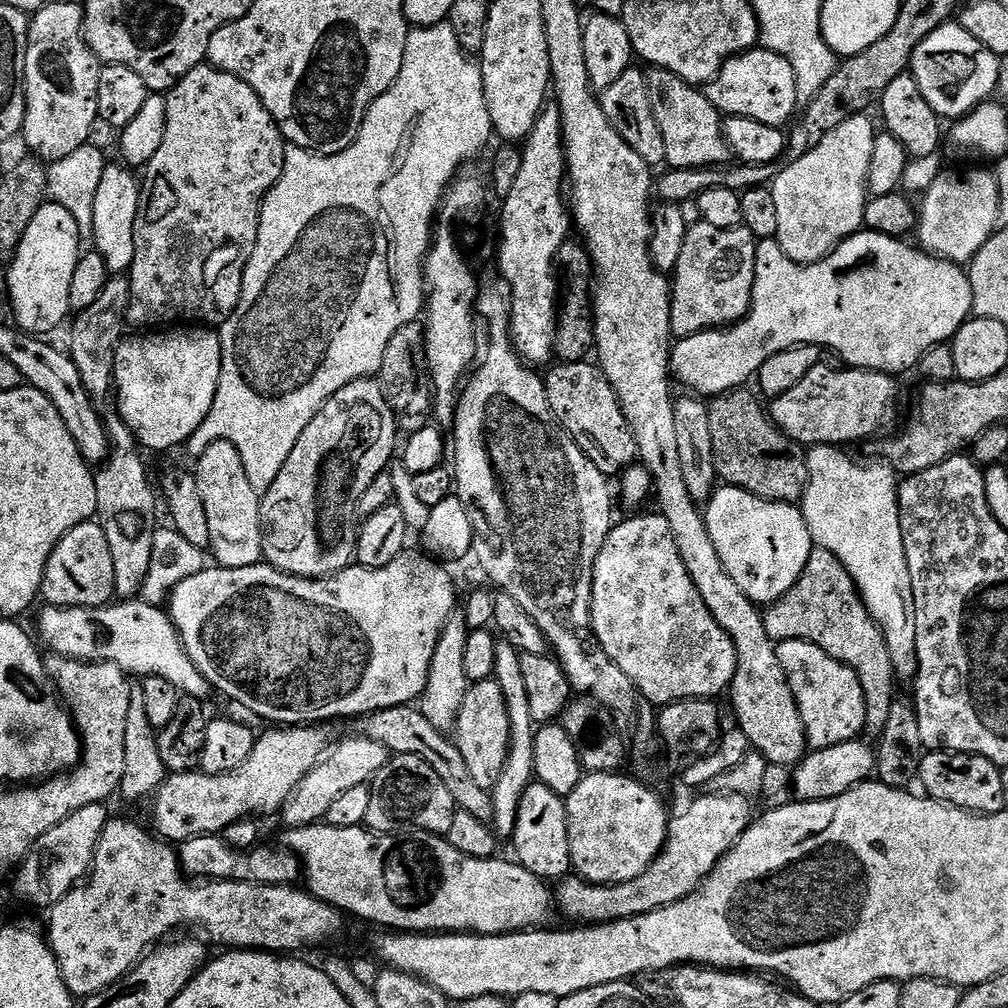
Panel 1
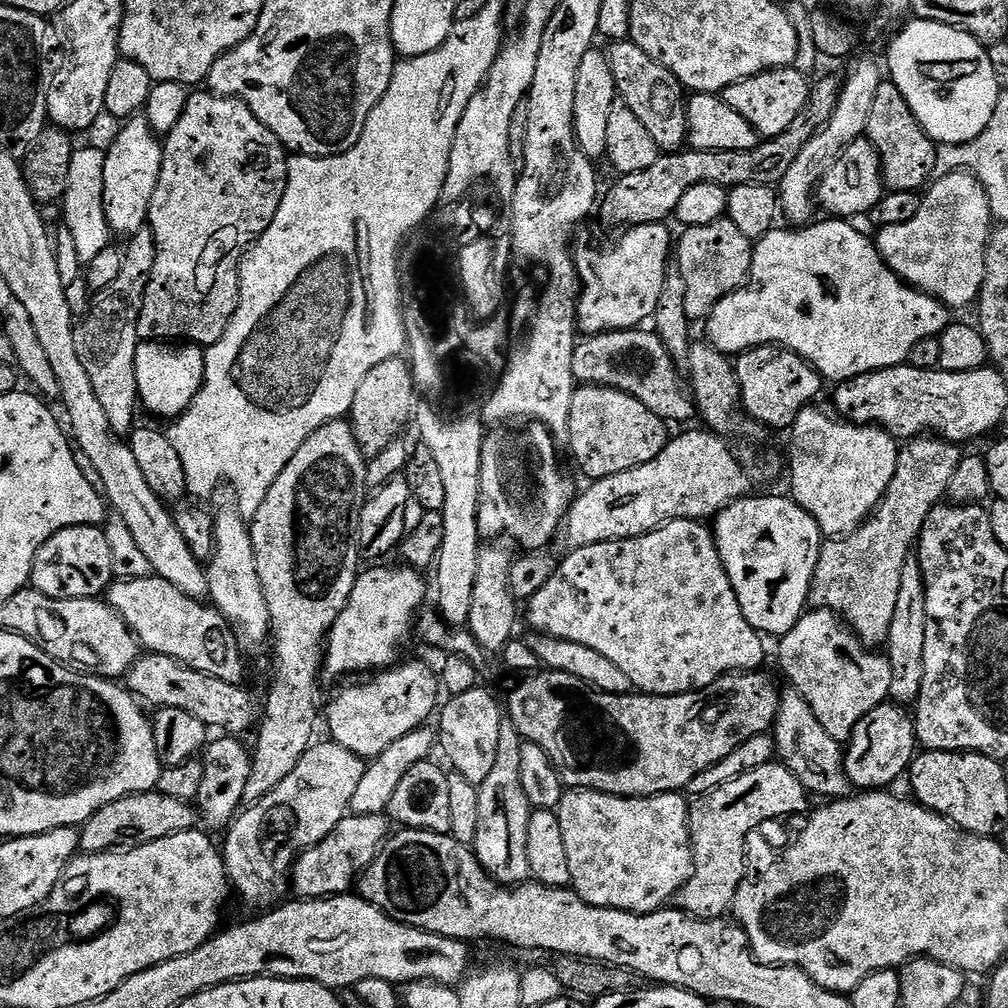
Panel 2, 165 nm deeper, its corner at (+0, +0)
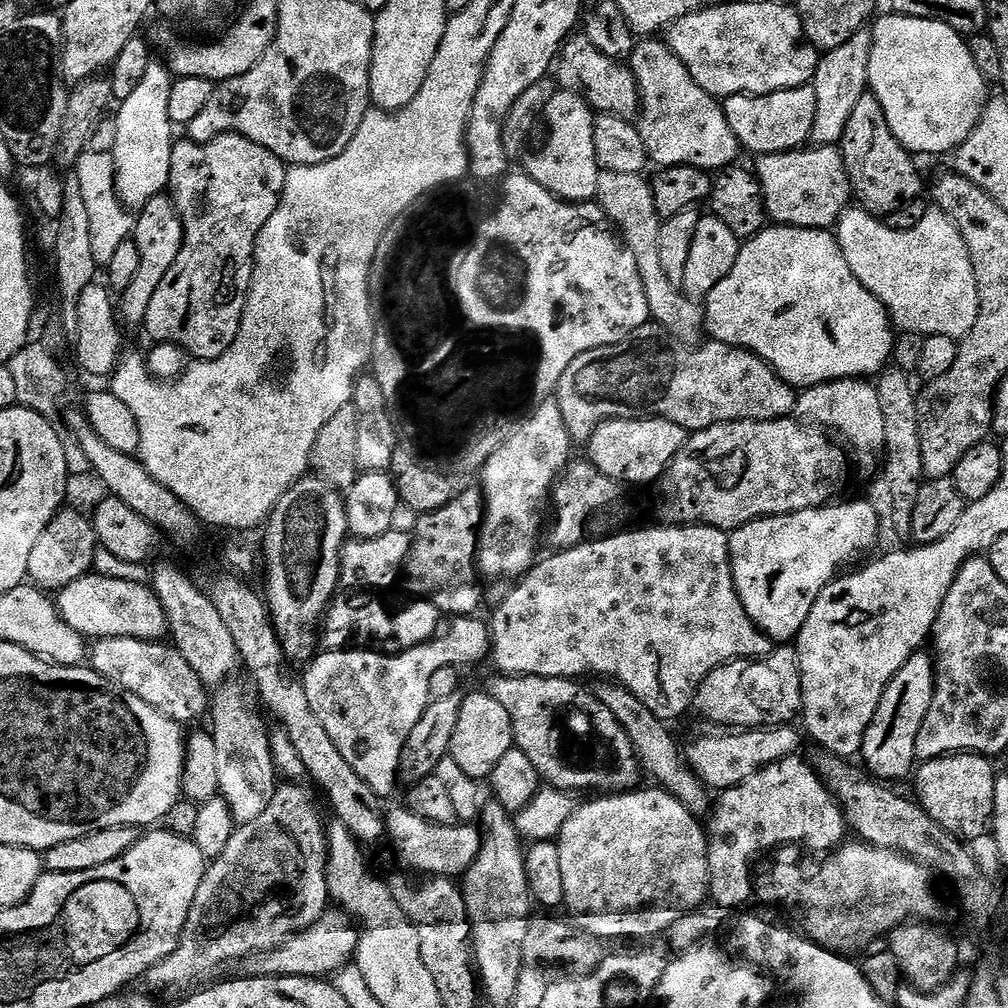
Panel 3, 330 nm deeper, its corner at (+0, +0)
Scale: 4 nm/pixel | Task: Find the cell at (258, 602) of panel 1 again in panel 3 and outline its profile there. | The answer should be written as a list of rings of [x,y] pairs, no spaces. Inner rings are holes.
[[[89,574],[55,593],[54,603],[60,618],[85,638],[138,638],[163,641],[169,635],[168,615],[162,602],[148,584],[126,582],[122,578],[110,578]]]

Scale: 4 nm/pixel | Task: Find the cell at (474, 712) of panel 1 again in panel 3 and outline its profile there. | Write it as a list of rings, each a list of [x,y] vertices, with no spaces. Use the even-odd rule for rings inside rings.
[[[491,691],[467,693],[462,710],[458,712],[458,722],[454,725],[454,738],[450,738],[448,755],[458,762],[458,767],[470,778],[481,782],[492,775],[494,766],[506,755],[506,750],[514,746],[510,714],[502,707],[502,702],[492,696]]]

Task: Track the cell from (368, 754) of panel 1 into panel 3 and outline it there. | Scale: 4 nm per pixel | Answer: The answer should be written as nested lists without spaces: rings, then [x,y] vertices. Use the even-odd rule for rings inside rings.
[[[296,782],[281,783],[266,810],[262,810],[256,820],[237,827],[226,850],[207,865],[202,886],[198,886],[198,894],[194,894],[194,906],[190,906],[188,921],[180,935],[180,945],[162,963],[149,970],[146,983],[150,987],[173,988],[179,994],[187,993],[211,981],[211,976],[223,964],[240,962],[258,952],[277,948],[283,940],[310,927],[329,911],[326,820],[320,817],[311,794],[300,786]]]

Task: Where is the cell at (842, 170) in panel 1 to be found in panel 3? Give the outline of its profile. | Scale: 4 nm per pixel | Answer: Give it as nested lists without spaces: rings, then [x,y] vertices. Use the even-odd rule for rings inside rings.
[[[863,30],[854,34],[848,42],[832,52],[823,53],[811,87],[818,98],[818,110],[814,114],[814,130],[811,143],[816,146],[839,145],[842,134],[858,106],[858,98],[869,91],[871,31]]]

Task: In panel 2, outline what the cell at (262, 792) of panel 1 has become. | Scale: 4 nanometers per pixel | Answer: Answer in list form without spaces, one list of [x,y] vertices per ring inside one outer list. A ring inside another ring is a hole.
[[[139,792],[123,796],[98,810],[85,824],[79,825],[80,852],[93,856],[99,852],[127,850],[197,827],[198,812],[189,801],[166,798],[161,792]]]

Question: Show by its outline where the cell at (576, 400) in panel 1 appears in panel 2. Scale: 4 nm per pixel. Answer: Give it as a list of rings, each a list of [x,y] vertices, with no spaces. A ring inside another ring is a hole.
[[[580,384],[574,394],[574,402],[570,402],[566,439],[572,447],[577,466],[588,475],[589,481],[594,481],[622,474],[622,470],[634,470],[634,466],[646,466],[646,462],[654,462],[669,442],[668,428],[665,420],[646,410],[638,398],[622,394],[622,390]]]

